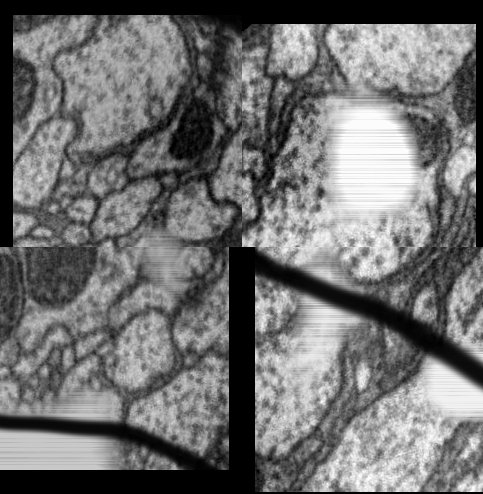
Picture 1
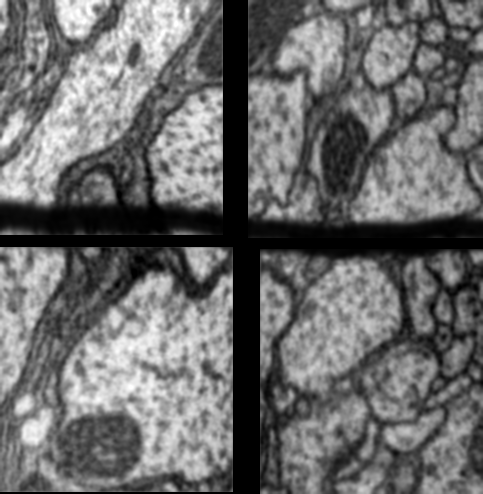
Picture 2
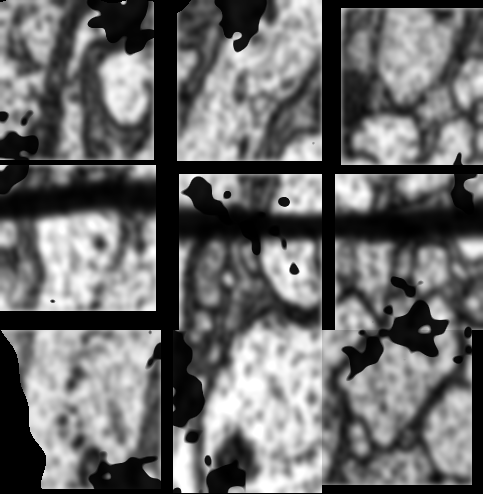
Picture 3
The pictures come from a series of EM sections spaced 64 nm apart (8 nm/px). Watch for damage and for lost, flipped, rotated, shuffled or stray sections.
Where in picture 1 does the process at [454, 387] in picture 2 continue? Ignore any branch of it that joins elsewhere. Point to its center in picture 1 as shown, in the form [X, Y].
[87, 345]

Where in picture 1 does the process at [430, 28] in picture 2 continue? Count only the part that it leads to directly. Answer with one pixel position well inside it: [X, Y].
[76, 235]

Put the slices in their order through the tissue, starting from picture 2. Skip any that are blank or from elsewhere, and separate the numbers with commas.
2, 1, 3

